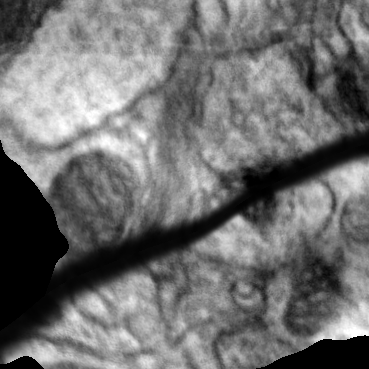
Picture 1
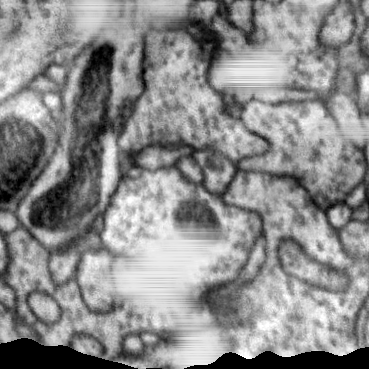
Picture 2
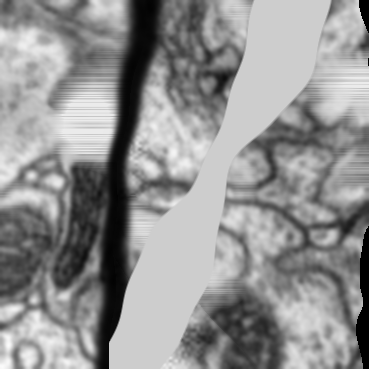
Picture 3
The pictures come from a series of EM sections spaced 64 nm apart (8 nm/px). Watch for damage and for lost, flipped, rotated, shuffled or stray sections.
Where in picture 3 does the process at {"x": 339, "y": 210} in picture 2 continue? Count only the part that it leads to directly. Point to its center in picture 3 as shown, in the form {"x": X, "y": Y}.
{"x": 324, "y": 236}

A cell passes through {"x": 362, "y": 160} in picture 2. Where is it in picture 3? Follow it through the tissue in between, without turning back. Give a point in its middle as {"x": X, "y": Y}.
{"x": 292, "y": 193}

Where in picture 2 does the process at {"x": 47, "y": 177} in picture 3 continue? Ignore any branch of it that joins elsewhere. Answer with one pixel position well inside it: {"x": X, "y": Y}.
{"x": 53, "y": 101}

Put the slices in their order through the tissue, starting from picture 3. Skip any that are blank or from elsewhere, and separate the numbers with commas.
3, 1, 2

